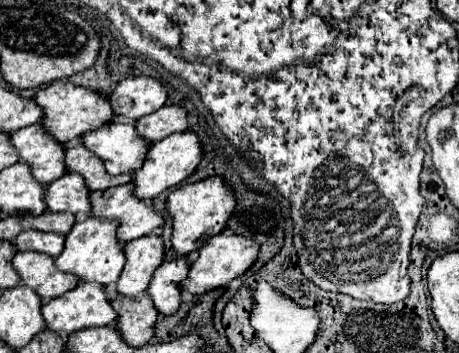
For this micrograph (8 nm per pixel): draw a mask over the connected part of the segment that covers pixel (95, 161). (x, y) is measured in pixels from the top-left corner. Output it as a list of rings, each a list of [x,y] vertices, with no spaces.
[[[84,146],[66,150],[66,170],[82,174],[86,180],[86,186],[90,190],[106,190],[112,186],[120,186],[130,182],[130,174],[120,174],[120,176],[110,176],[102,164],[102,160],[90,152]]]

